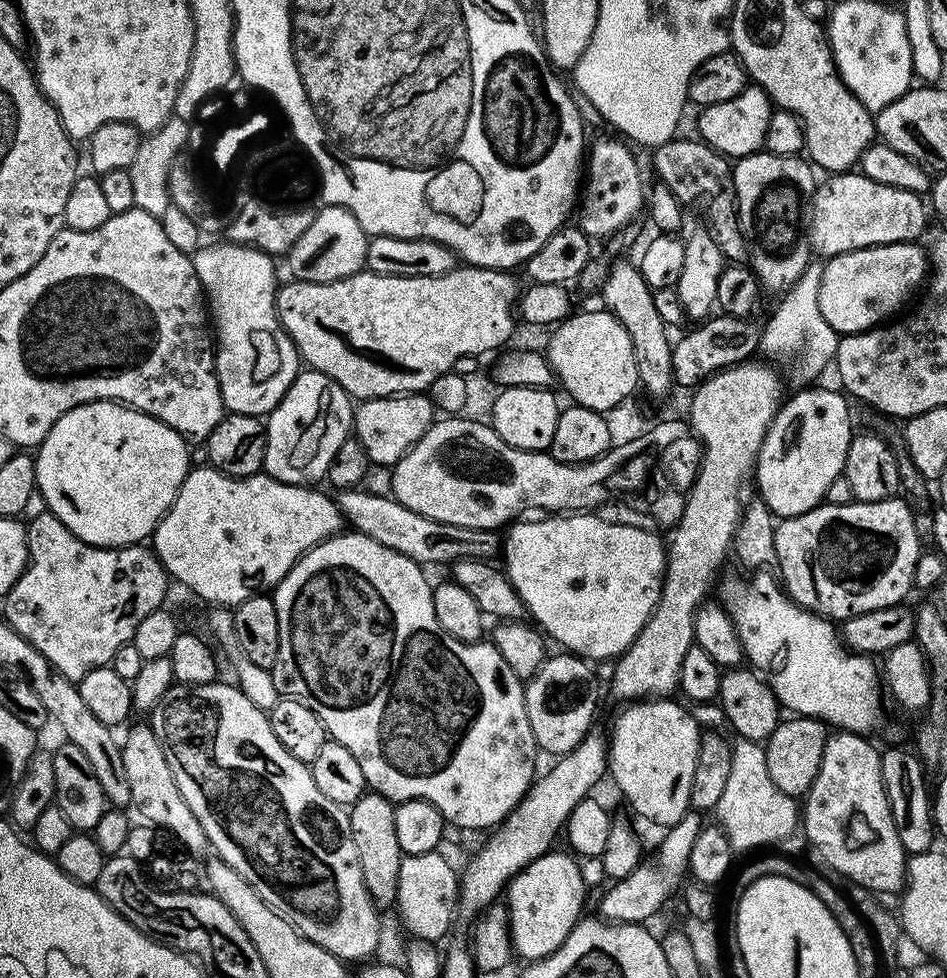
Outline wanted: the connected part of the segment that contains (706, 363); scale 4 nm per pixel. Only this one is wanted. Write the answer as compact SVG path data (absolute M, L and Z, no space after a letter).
M716 314L703 321L693 332L685 331L679 341L672 345L672 378L677 385L687 390L695 389L696 385L707 380L723 368L732 368L736 364L751 361L755 352L760 348L760 334L762 331L755 319L743 316L729 316Z

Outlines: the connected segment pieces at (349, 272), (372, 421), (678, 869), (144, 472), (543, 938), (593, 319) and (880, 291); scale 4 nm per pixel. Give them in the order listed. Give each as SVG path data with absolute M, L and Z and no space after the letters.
M335 206L321 207L316 213L314 222L294 242L294 246L286 253L288 268L297 280L305 280L311 284L325 284L352 276L365 267L364 259L368 249L369 235L365 232L358 218L344 208Z
M418 392L361 400L354 408L354 438L362 446L362 450L366 450L369 461L374 464L395 466L433 423L432 401L427 395Z
M689 810L678 823L671 825L665 831L668 833L661 838L660 845L656 848L656 864L641 862L626 878L609 883L603 889L605 892L600 900L599 915L605 921L617 924L644 924L651 916L658 915L663 910L664 903L675 892L677 895L685 883L690 849L694 847L702 827L700 820L702 820L701 813Z
M94 400L91 404L77 404L69 412L62 414L62 418L58 418L58 422L54 422L54 426L48 431L44 441L39 444L38 451L34 456L36 486L44 496L47 511L55 514L80 540L85 540L87 544L97 544L100 548L123 548L125 544L140 544L147 541L156 531L158 522L170 510L182 482L189 474L188 452L189 445L184 437L178 435L170 426L166 426L153 416L147 416L144 412L138 411L137 408L129 408L128 405L119 402Z
M549 850L543 856L539 856L538 859L530 861L506 886L508 929L512 935L512 947L515 955L521 956L524 962L541 960L550 954L554 954L554 950L558 950L558 946L562 946L562 942L566 942L570 930L574 930L574 926L579 924L582 919L580 911L584 908L586 885L582 878L580 860L567 851L564 851L565 853L556 851Z
M580 312L569 315L568 319L560 321L551 329L552 337L548 340L546 357L552 368L552 375L573 396L575 403L581 408L589 408L595 412L606 413L612 407L631 397L637 391L640 379L638 366L634 358L634 346L630 342L630 334L626 334L626 326L618 322L611 312Z
M916 242L859 248L833 256L825 264L819 284L819 312L839 335L864 332L895 317L908 295L925 283L930 272L925 249Z

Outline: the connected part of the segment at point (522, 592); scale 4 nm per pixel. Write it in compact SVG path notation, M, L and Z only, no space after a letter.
M548 514L543 517L545 520L521 519L513 523L503 533L504 540L502 536L502 568L512 589L520 595L527 615L532 615L531 619L564 647L561 649L588 662L611 661L632 645L660 600L660 592L664 589L666 544L644 528L615 524L592 515L596 514Z

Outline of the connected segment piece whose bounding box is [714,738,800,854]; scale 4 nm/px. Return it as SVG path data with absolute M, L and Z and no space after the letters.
M742 738L733 741L730 775L726 780L725 792L714 809L719 825L727 834L733 851L738 854L788 837L800 822L797 799L776 788L770 779L764 749L757 741Z

